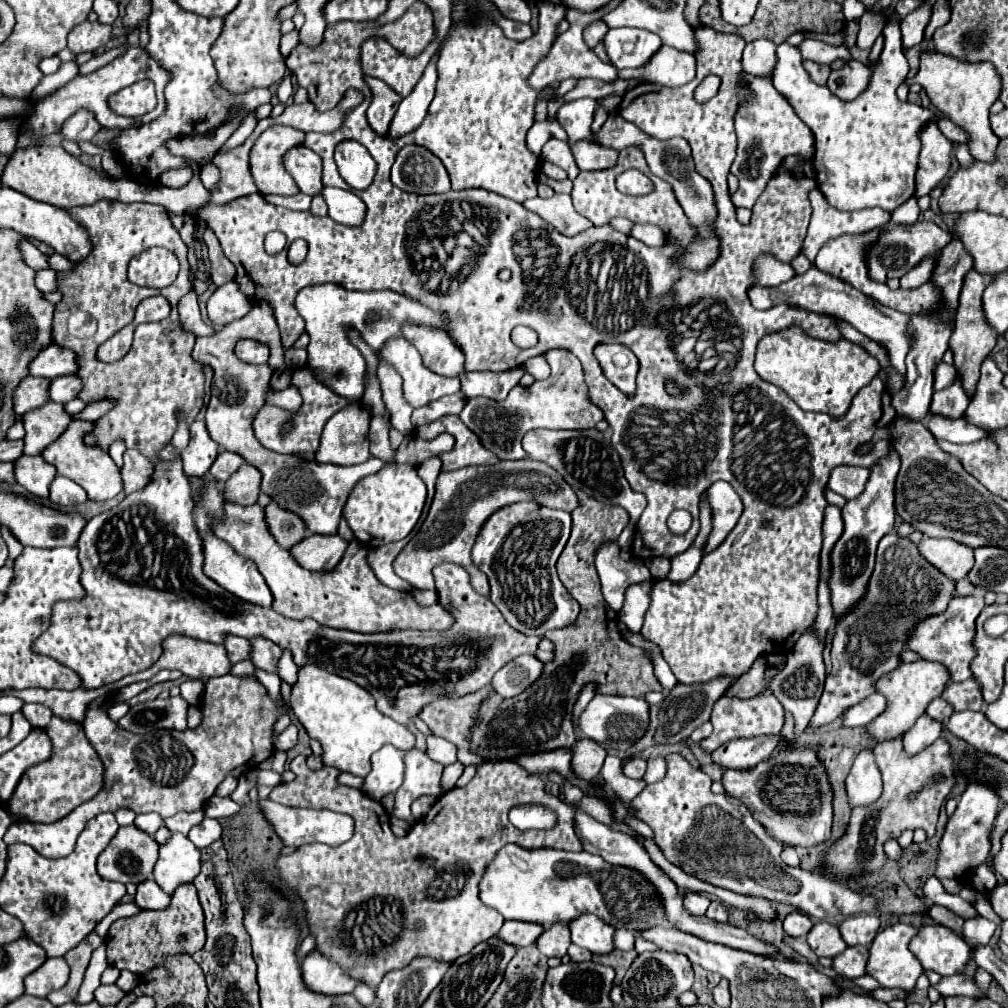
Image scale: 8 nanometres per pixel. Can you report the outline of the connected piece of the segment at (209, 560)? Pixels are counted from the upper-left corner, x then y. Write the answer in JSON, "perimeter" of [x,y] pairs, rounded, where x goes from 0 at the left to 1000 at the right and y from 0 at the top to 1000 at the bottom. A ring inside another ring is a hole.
{"perimeter":[[[210,527],[206,529],[198,529],[200,533],[200,541],[202,541],[202,568],[206,572],[210,572],[216,580],[220,580],[224,586],[228,586],[230,590],[242,594],[242,596],[248,596],[248,598],[254,598],[254,600],[266,600],[266,596],[270,596],[270,588],[262,576],[262,572],[258,570],[258,566],[254,564],[254,561],[236,551],[224,537],[216,535]]]}

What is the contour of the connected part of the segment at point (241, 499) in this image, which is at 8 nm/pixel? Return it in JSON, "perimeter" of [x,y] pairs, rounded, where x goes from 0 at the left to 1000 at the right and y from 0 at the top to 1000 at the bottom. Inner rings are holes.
{"perimeter":[[[240,459],[240,463],[224,477],[220,489],[226,493],[226,497],[236,501],[252,501],[258,491],[258,477],[258,467],[248,459]]]}

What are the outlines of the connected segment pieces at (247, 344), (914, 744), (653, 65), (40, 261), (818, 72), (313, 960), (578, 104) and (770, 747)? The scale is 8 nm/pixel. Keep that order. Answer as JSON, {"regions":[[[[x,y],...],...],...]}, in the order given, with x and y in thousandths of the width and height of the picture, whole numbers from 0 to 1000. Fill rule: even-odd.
{"regions":[[[[238,336],[238,338],[234,340],[234,352],[236,352],[242,360],[260,362],[260,360],[266,358],[268,346],[266,346],[266,342],[258,340],[258,338],[252,338],[252,336]]],[[[915,709],[897,729],[897,743],[901,747],[911,747],[913,743],[919,743],[935,729],[935,717],[927,715],[921,709]]],[[[655,47],[651,57],[641,66],[635,68],[615,68],[615,78],[635,78],[643,82],[653,82],[661,86],[675,86],[679,82],[685,82],[690,76],[690,59],[681,53],[667,47]]],[[[24,238],[20,241],[20,248],[24,255],[24,259],[32,267],[50,267],[46,253],[28,238]]],[[[800,61],[800,70],[804,72],[806,80],[810,80],[812,84],[819,84],[821,74],[823,74],[823,66],[821,64],[813,64],[808,61]]],[[[313,941],[308,943],[300,953],[300,969],[310,983],[321,987],[349,985],[355,977],[355,973],[349,973],[349,969],[345,969],[345,965],[337,961],[337,957],[333,957]]],[[[573,98],[567,102],[560,102],[554,108],[554,120],[563,132],[563,142],[571,142],[583,138],[587,134],[587,116],[589,116],[591,100],[589,98]]],[[[754,729],[754,731],[746,731],[746,733],[726,733],[726,735],[714,739],[712,745],[706,745],[704,751],[706,751],[706,755],[708,755],[710,759],[714,759],[714,761],[718,761],[718,763],[744,763],[744,761],[748,761],[752,755],[764,753],[764,751],[768,749],[770,741],[772,741],[772,733],[770,733],[768,729],[766,729],[766,731]]]]}

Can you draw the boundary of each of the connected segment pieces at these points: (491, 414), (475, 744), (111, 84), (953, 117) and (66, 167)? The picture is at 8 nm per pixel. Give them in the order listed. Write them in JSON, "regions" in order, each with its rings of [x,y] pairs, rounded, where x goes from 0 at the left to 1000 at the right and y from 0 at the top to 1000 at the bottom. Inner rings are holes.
{"regions":[[[[547,346],[541,350],[548,365],[542,378],[532,378],[526,384],[512,384],[506,388],[500,400],[482,400],[482,394],[464,396],[456,416],[468,426],[482,445],[488,445],[496,456],[516,456],[523,450],[518,444],[520,430],[528,426],[587,426],[599,416],[597,408],[583,396],[583,384],[579,380],[577,362],[571,352],[562,346]],[[496,428],[508,441],[496,441]]],[[[573,487],[573,495],[575,501],[567,507],[567,529],[560,549],[556,551],[554,568],[558,568],[556,574],[563,588],[575,598],[575,610],[567,620],[542,628],[542,632],[550,638],[550,654],[540,658],[538,670],[522,684],[522,688],[506,693],[486,688],[480,695],[472,719],[468,721],[468,745],[482,755],[498,755],[520,747],[567,741],[571,735],[567,723],[567,703],[573,695],[575,684],[583,678],[589,678],[591,688],[599,689],[639,691],[645,686],[657,686],[643,648],[625,640],[617,632],[613,608],[599,596],[589,563],[593,543],[613,535],[619,521],[625,517],[623,507],[613,501],[599,501],[577,487]]],[[[131,47],[131,49],[127,49],[123,55],[115,57],[113,61],[109,61],[107,64],[99,66],[97,70],[93,70],[93,72],[89,72],[89,74],[83,74],[83,76],[73,76],[73,78],[71,78],[69,82],[65,82],[62,88],[58,88],[58,90],[54,90],[52,94],[48,94],[48,96],[44,96],[44,98],[32,102],[32,104],[30,104],[30,110],[26,112],[26,118],[28,118],[28,124],[30,124],[30,128],[32,128],[34,132],[38,132],[38,134],[52,134],[52,132],[58,130],[58,126],[62,126],[62,122],[63,122],[71,112],[75,112],[77,108],[87,108],[87,110],[91,110],[91,112],[95,114],[95,118],[99,120],[101,126],[105,126],[105,128],[125,128],[125,126],[131,126],[133,122],[137,124],[154,119],[164,110],[163,102],[159,97],[164,97],[163,87],[167,84],[169,78],[171,78],[171,74],[169,74],[163,66],[159,66],[145,51],[141,51],[139,47]],[[137,78],[149,78],[153,81],[155,96],[157,97],[153,110],[135,118],[129,118],[129,116],[125,118],[125,116],[115,114],[115,112],[107,106],[107,96],[113,94],[113,92],[117,92],[117,90],[123,88],[125,84],[131,84],[131,82],[137,80]]],[[[917,51],[913,55],[913,70],[907,80],[919,88],[921,96],[937,112],[937,116],[962,132],[960,146],[970,160],[988,160],[988,144],[992,138],[982,128],[980,112],[984,102],[992,96],[994,80],[984,63],[958,63],[944,55]]],[[[34,144],[28,148],[16,148],[10,156],[10,162],[4,168],[2,182],[10,188],[26,191],[30,197],[50,201],[56,205],[71,207],[81,203],[91,203],[101,197],[113,197],[121,201],[157,201],[171,211],[183,211],[185,205],[200,205],[208,199],[210,191],[200,184],[198,176],[190,176],[190,180],[181,188],[167,186],[143,186],[131,178],[109,178],[101,170],[83,164],[77,156],[69,154],[62,146]]]]}

